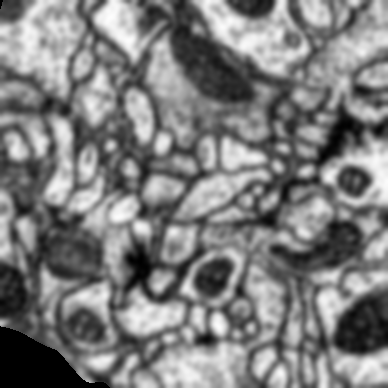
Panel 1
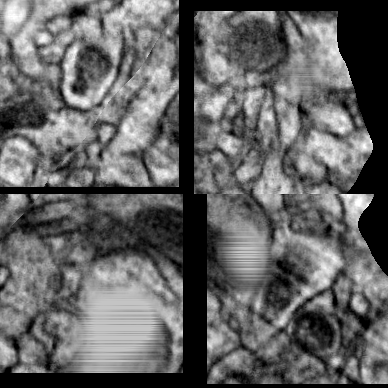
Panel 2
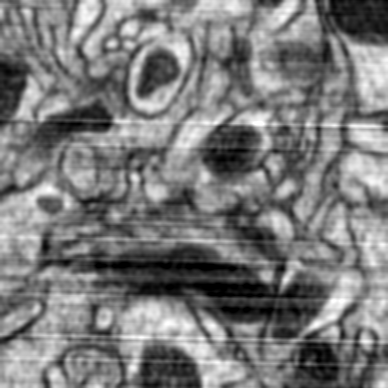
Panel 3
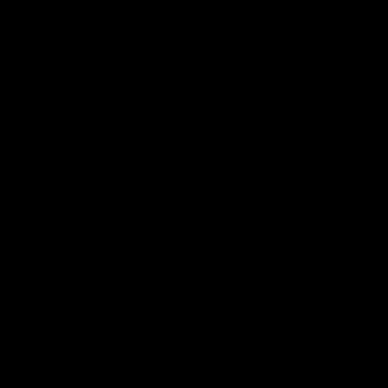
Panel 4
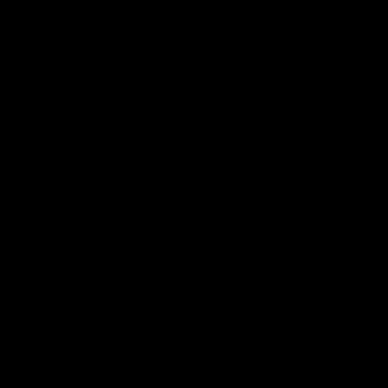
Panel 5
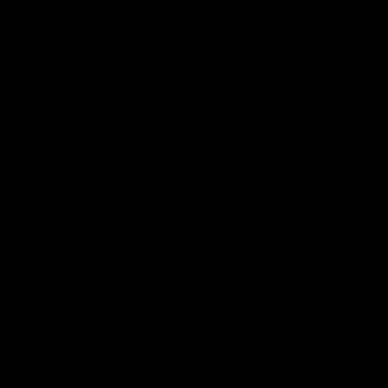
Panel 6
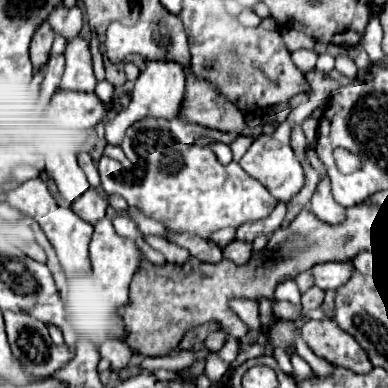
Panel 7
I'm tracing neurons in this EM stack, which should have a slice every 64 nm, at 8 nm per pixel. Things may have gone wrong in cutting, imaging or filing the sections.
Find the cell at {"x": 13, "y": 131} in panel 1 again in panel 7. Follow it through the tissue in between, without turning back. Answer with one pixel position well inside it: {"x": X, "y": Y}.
{"x": 67, "y": 111}

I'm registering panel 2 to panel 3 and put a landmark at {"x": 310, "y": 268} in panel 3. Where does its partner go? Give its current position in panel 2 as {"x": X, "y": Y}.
{"x": 300, "y": 235}

